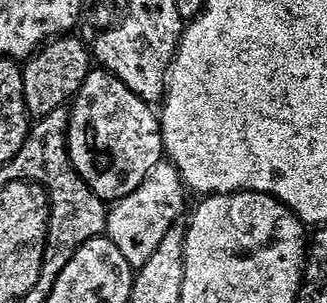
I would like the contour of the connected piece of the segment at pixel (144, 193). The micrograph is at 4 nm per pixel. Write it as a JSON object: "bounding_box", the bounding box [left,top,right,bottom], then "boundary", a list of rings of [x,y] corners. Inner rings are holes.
{"bounding_box":[105,158,187,269],"boundary":[[[162,158],[149,168],[137,189],[116,199],[108,207],[105,236],[113,240],[113,244],[120,249],[132,269],[139,269],[141,264],[145,264],[150,253],[155,251],[161,242],[161,237],[165,236],[169,227],[180,219],[179,214],[183,210],[185,196],[187,192],[176,166],[170,159]]]}

